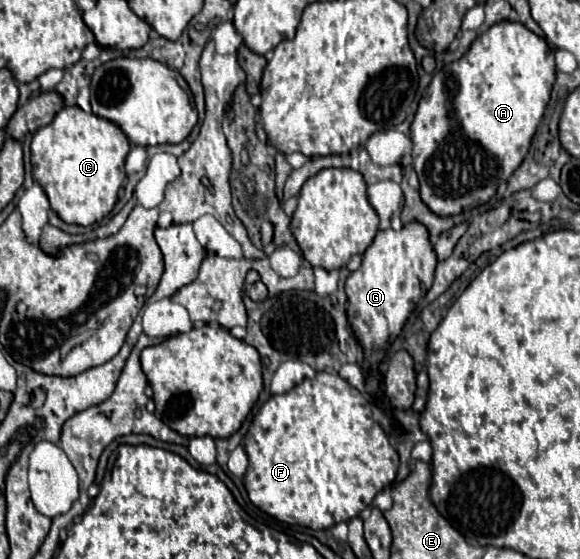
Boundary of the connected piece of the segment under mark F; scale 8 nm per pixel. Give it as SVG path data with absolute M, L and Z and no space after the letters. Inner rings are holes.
M317 372L313 380L303 380L293 390L271 396L245 436L245 452L249 456L245 474L249 500L285 524L299 524L313 530L323 530L359 516L395 480L399 468L397 450L391 446L385 430L373 420L373 400L351 388L341 376L329 372Z

